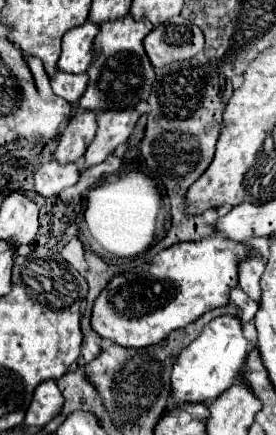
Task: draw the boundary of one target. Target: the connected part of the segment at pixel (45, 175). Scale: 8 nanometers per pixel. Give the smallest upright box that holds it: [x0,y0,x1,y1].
[34,161,80,197]

